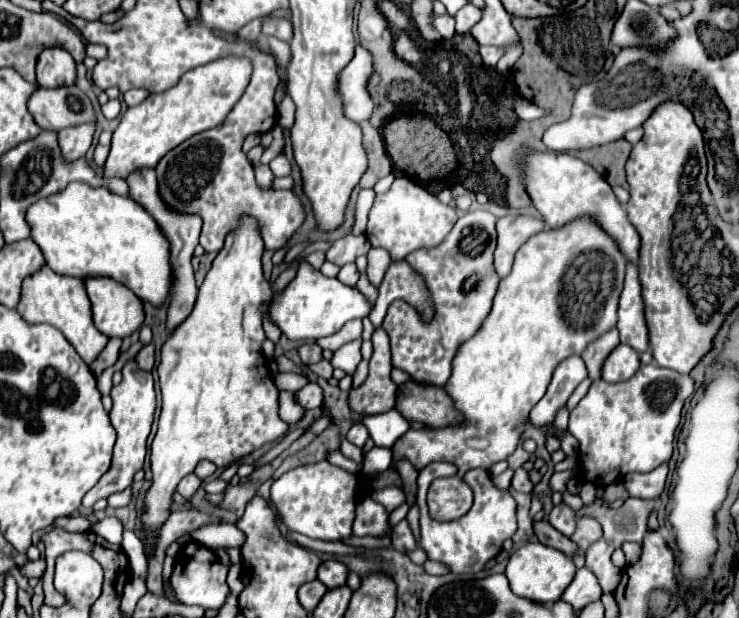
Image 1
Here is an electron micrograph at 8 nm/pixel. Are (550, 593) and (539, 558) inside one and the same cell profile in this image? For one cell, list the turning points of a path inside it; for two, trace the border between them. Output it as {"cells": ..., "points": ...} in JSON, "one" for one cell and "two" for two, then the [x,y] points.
{"cells":"one","points":[[538,580]]}

